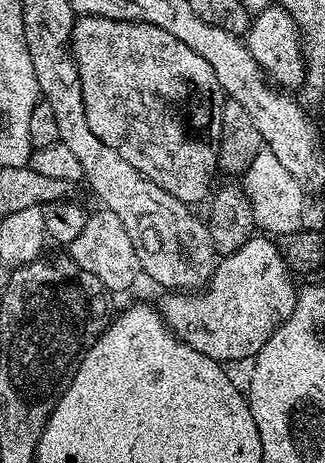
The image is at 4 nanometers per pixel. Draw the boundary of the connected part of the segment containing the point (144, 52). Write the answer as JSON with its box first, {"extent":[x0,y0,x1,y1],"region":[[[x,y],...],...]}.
{"extent":[70,16,226,206],"region":[[[80,16],[77,19],[76,25],[72,27],[70,51],[72,59],[78,66],[78,78],[82,82],[82,102],[86,106],[86,122],[90,122],[90,130],[94,130],[94,135],[102,138],[102,142],[106,142],[110,150],[118,150],[118,154],[126,158],[126,162],[130,162],[134,170],[141,172],[150,182],[162,186],[162,190],[174,194],[174,198],[178,198],[183,204],[196,206],[199,200],[207,201],[214,188],[212,175],[217,175],[218,172],[216,155],[218,154],[218,138],[222,130],[222,106],[226,99],[214,70],[210,70],[210,62],[206,62],[206,58],[201,58],[199,54],[194,54],[194,50],[190,50],[186,42],[178,42],[174,34],[169,34],[158,26],[137,20],[115,20],[101,16]]]}

